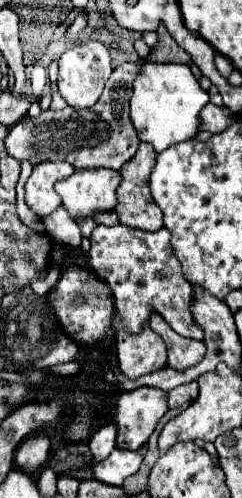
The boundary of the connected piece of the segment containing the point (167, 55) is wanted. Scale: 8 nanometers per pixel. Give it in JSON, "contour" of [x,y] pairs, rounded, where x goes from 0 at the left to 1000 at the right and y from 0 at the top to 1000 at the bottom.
{"contour":[[[653,58],[653,74],[661,74],[661,90],[645,98],[628,98],[620,122],[653,122],[653,127],[785,127],[785,110],[744,98],[719,78],[686,66],[686,58]]]}

